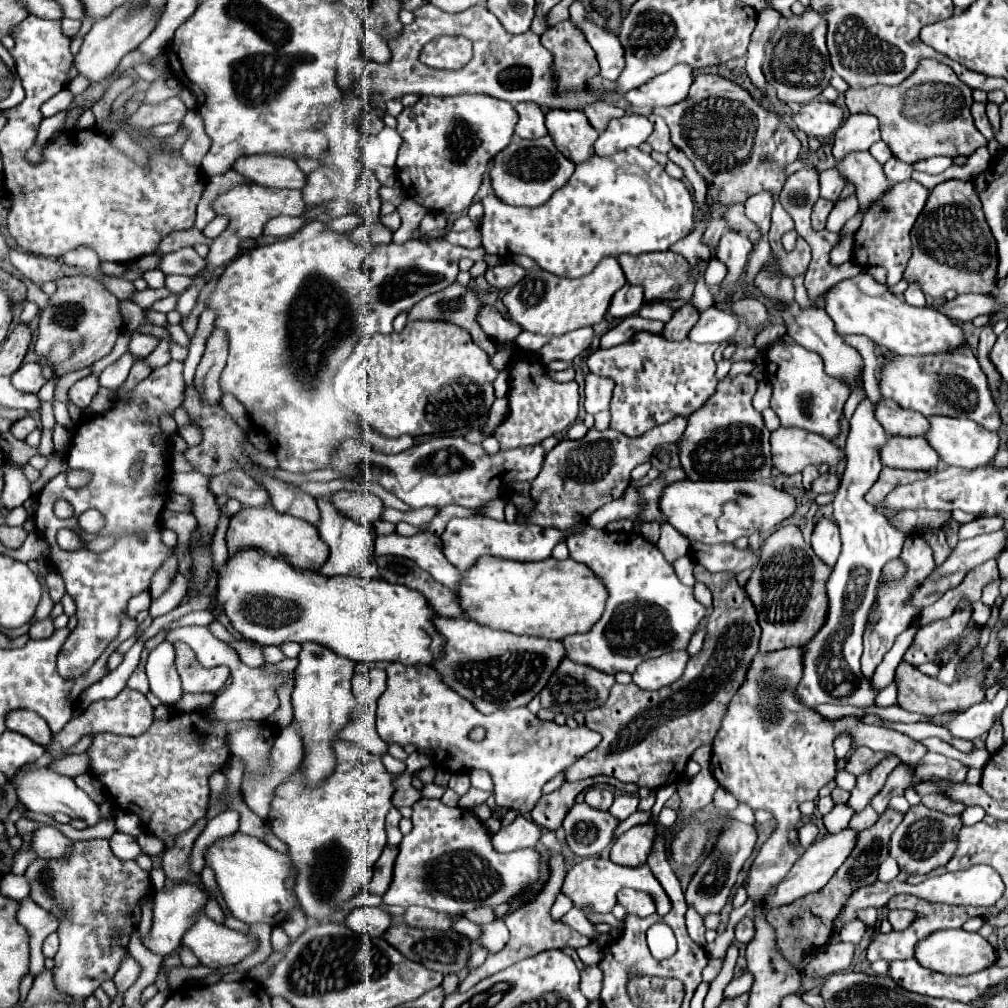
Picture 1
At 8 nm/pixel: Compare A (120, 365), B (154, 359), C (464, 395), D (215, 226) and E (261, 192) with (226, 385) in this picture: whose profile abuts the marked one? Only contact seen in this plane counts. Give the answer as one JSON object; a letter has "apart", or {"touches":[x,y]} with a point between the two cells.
{"A":"apart","B":"apart","C":{"touches":[385,435]},"D":"apart","E":{"touches":[235,258]}}

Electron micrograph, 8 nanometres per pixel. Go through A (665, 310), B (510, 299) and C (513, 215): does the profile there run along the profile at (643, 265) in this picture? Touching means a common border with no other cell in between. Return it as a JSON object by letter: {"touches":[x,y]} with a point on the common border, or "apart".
{"A":{"touches":[657,300]},"B":{"touches":[622,269]},"C":{"touches":[642,254]}}

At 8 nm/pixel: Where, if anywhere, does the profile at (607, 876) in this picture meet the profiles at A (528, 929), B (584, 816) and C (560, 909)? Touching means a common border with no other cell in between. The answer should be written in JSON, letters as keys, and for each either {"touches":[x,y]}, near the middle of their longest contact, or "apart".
{"A":{"touches":[563,879]},"B":{"touches":[592,856]},"C":{"touches":[568,897]}}

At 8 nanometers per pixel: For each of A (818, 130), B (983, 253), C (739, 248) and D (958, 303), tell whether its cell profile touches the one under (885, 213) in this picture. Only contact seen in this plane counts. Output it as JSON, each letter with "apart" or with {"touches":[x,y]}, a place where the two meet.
{"A":"apart","B":{"touches":[910,235]},"C":"apart","D":"apart"}

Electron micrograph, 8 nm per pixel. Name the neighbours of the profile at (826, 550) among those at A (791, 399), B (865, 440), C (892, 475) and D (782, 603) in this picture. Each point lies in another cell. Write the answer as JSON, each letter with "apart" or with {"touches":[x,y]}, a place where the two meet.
{"A":"apart","B":{"touches":[840,541]},"C":"apart","D":{"touches":[820,557]}}

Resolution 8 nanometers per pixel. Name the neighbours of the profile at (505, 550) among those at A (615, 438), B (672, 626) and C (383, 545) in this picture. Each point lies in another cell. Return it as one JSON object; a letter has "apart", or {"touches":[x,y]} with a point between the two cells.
{"A":{"touches":[550,526]},"B":{"touches":[576,533]},"C":{"touches":[447,559]}}

